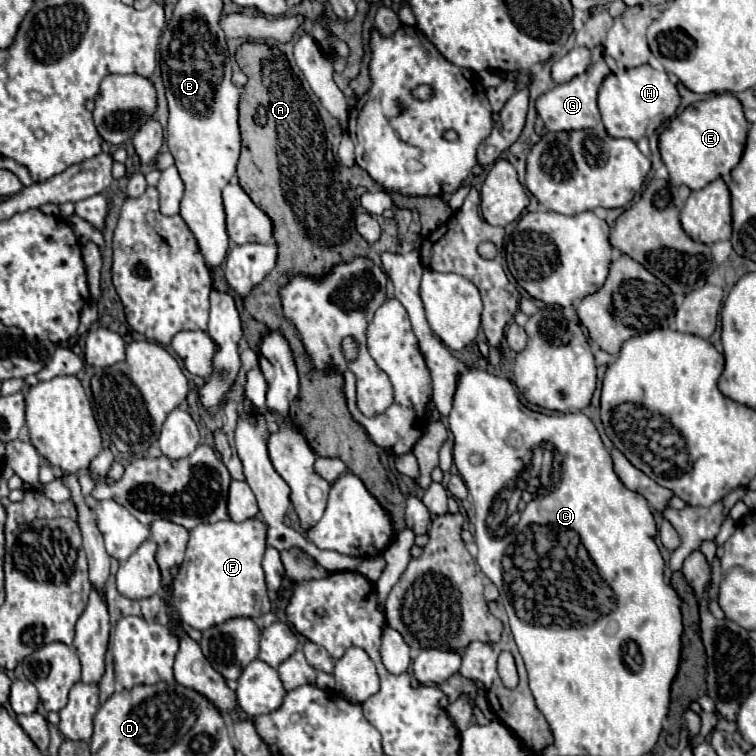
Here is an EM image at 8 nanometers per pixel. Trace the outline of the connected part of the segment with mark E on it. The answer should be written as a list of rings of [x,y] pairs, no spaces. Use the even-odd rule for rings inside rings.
[[[731,93],[714,94],[706,101],[688,105],[678,117],[670,121],[668,129],[658,139],[658,149],[664,165],[668,167],[670,183],[702,189],[710,181],[722,177],[740,161],[746,133],[748,121],[744,119],[742,105]]]

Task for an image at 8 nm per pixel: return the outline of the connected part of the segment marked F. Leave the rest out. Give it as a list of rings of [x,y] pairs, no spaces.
[[[248,519],[242,523],[218,521],[214,525],[198,525],[190,531],[186,559],[174,581],[174,607],[182,623],[206,631],[234,617],[254,619],[258,615],[256,597],[262,599],[262,607],[268,607],[268,589],[262,571],[266,529],[264,521]]]

